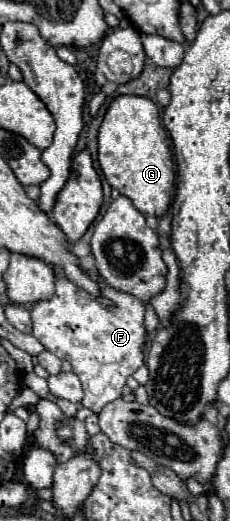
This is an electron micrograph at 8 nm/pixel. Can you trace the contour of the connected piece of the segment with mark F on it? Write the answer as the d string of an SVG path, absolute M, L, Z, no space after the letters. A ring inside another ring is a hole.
M59 277L55 281L55 295L31 307L33 337L37 337L47 351L55 353L59 359L67 359L73 365L73 373L81 379L85 391L81 403L95 413L121 397L127 377L131 377L143 365L141 347L147 341L143 325L145 303L129 293L109 287L107 283L103 285L103 281L101 291L113 301L111 309L103 307L99 299L75 287L69 279Z

